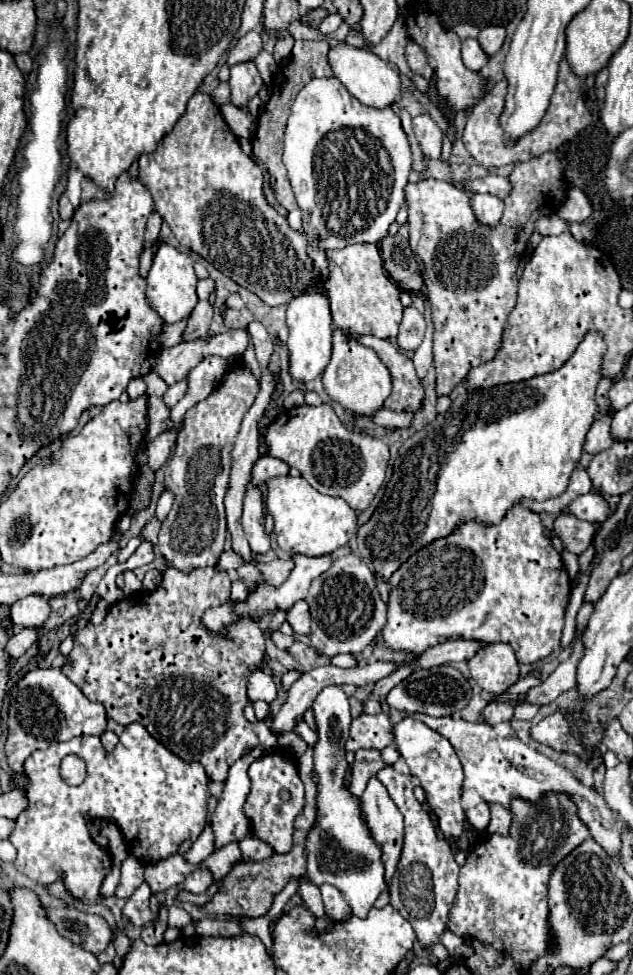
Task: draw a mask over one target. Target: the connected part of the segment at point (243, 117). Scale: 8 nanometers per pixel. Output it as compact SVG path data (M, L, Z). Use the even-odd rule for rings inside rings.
M222 105L220 113L226 117L224 121L228 123L228 127L238 139L250 139L254 135L254 123L246 109L240 109L234 105Z

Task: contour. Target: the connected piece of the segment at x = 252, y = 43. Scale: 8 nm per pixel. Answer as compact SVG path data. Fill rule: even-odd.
M250 31L244 37L240 37L238 43L230 49L228 66L232 67L232 65L244 63L244 61L254 61L260 51L262 51L262 37L260 37L260 33Z

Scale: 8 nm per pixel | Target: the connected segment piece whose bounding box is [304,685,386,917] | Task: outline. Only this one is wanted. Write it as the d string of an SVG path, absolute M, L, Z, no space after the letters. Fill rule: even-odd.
M330 685L318 693L312 703L318 743L314 749L314 773L316 773L316 805L318 819L308 833L308 841L304 847L306 855L306 873L304 877L314 885L330 883L334 885L346 903L350 905L356 917L366 917L372 909L376 897L386 891L384 883L384 863L380 845L372 841L372 833L368 833L368 823L362 815L362 805L356 795L350 793L346 777L350 773L350 765L346 763L346 741L348 729L352 723L348 697L342 687Z

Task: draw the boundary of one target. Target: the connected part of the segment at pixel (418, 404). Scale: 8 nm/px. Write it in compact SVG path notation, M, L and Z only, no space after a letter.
M372 335L358 337L362 345L372 347L382 363L388 367L392 375L392 393L384 401L384 409L390 411L410 411L418 413L422 409L422 401L426 397L424 383L416 375L414 363L406 353L398 353L398 349L388 339L378 339Z

